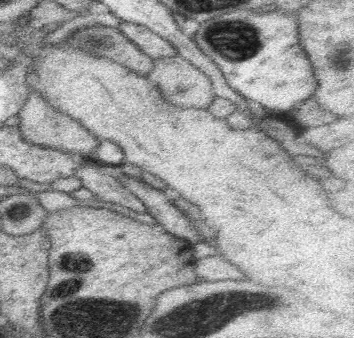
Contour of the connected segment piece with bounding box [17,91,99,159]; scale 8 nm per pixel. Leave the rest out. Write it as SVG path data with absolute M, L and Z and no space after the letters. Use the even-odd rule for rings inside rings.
M29 91L26 103L18 114L18 119L20 119L20 122L17 126L20 127L24 141L42 145L42 147L60 149L77 158L94 159L99 144L97 137L82 126L80 121L76 121L76 119L60 113L58 109L54 109L48 103L48 99L42 97L38 91Z

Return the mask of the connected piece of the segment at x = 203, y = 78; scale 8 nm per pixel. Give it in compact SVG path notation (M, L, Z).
M182 56L156 58L153 63L148 78L160 88L166 102L206 110L216 97L211 78Z

